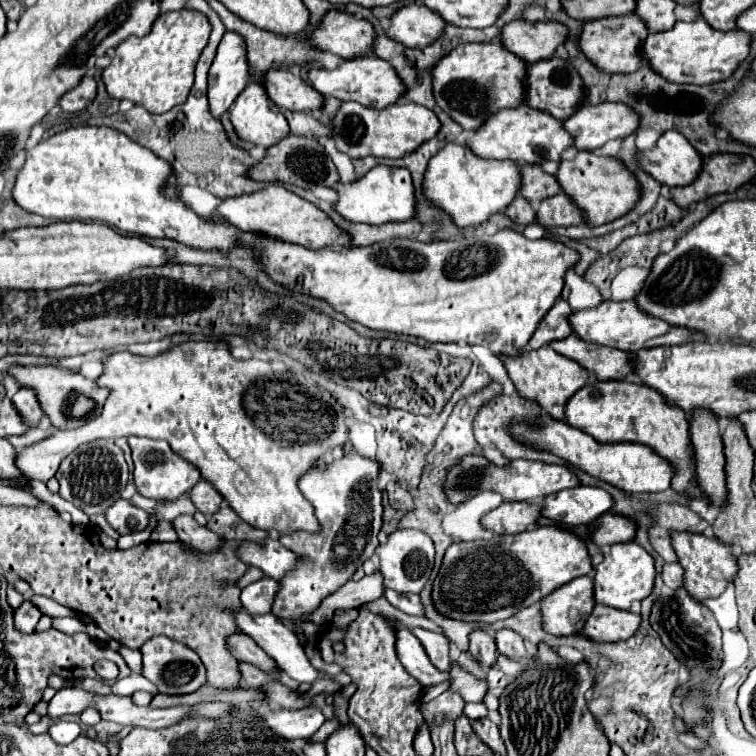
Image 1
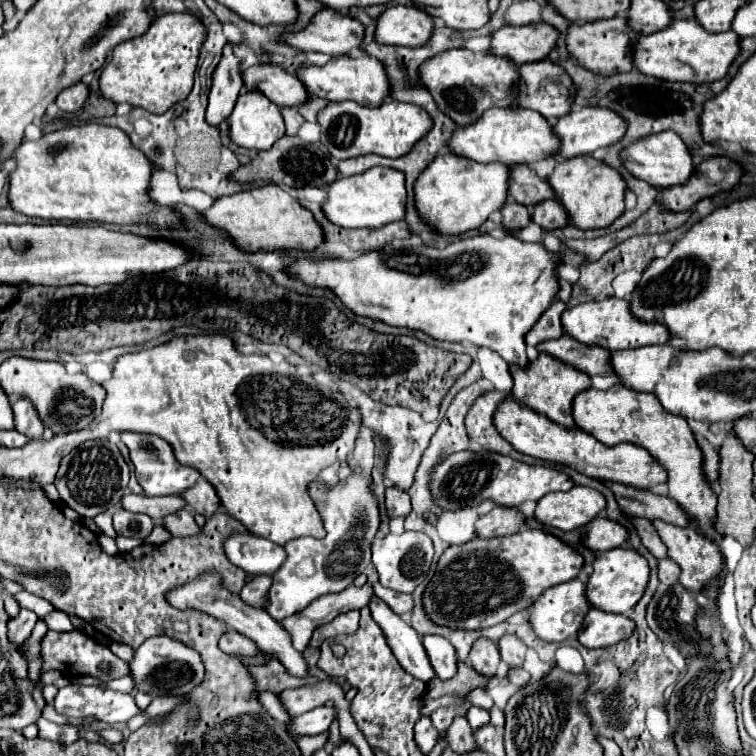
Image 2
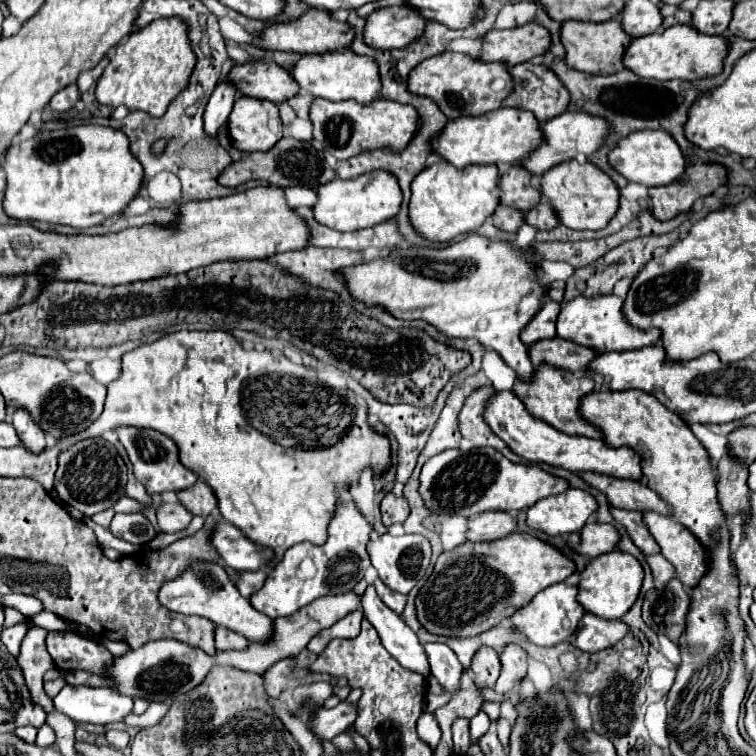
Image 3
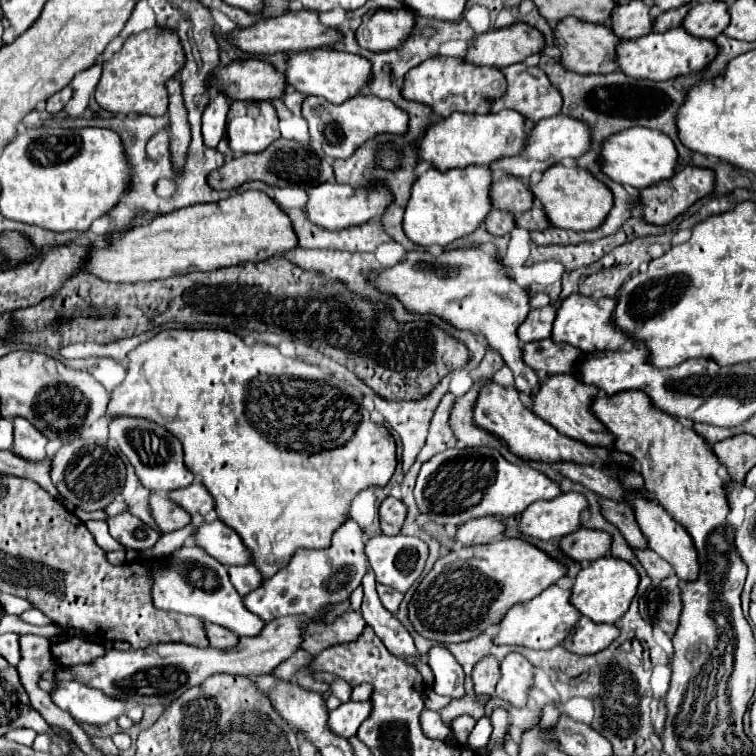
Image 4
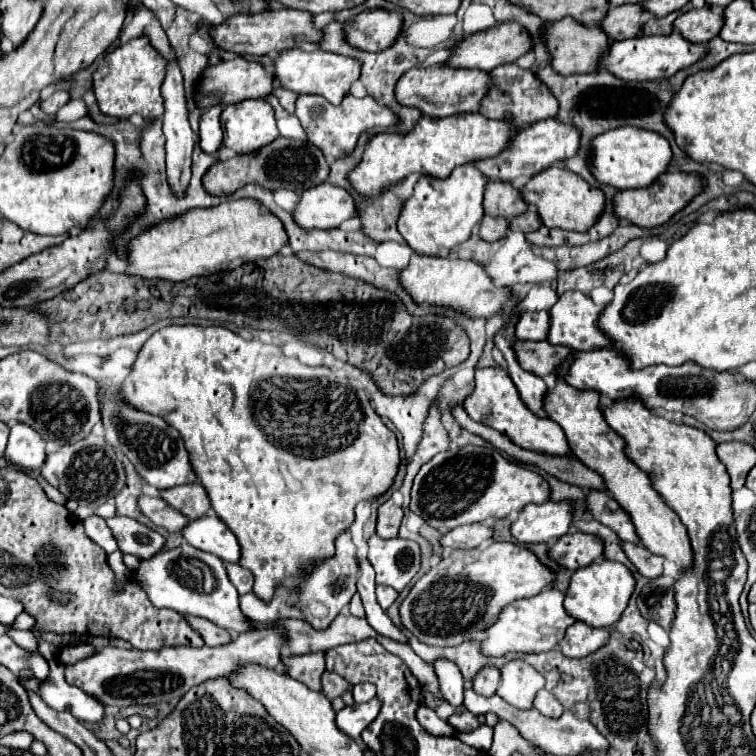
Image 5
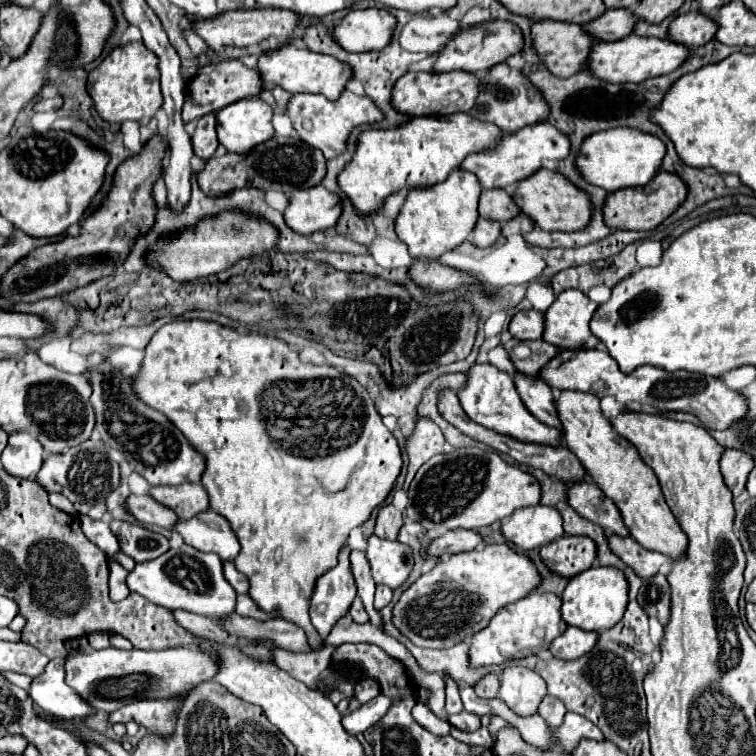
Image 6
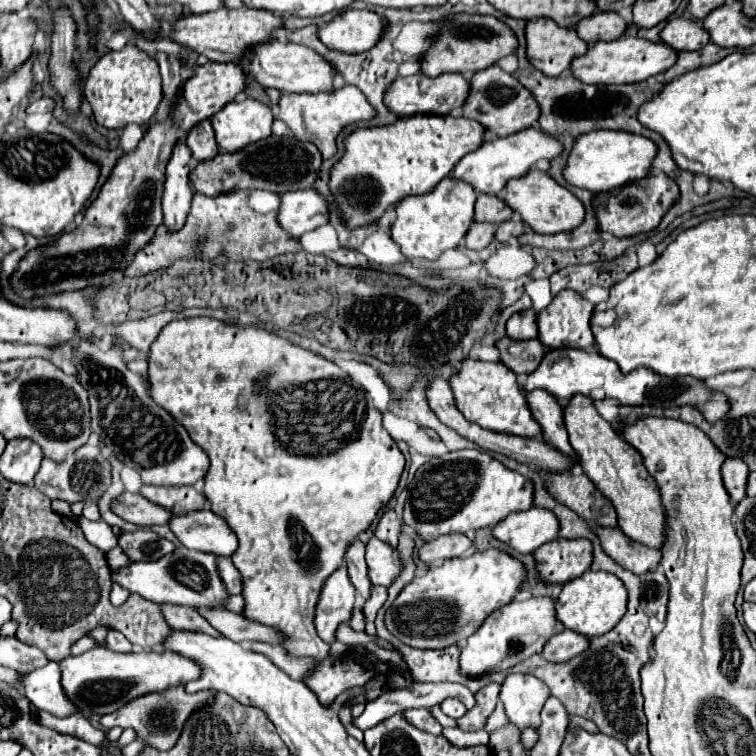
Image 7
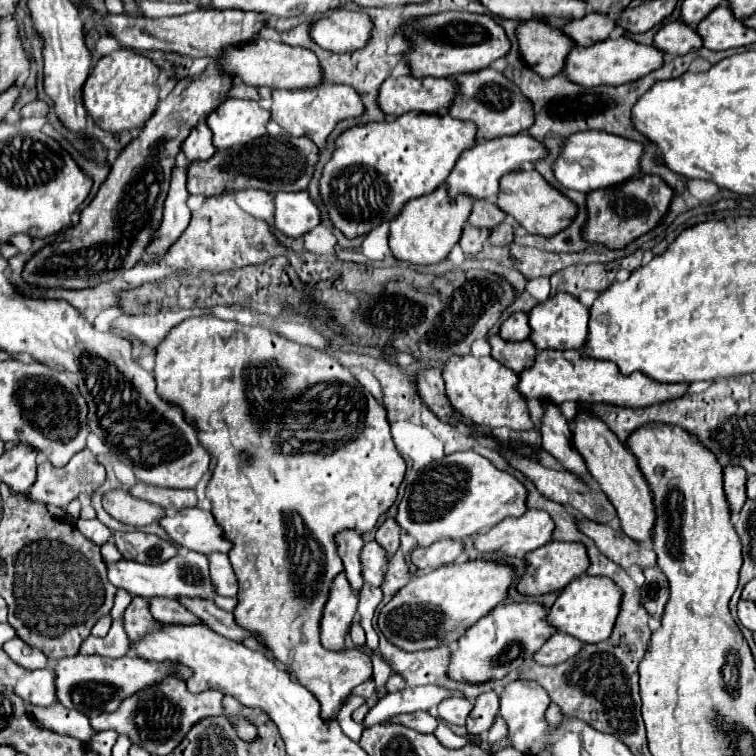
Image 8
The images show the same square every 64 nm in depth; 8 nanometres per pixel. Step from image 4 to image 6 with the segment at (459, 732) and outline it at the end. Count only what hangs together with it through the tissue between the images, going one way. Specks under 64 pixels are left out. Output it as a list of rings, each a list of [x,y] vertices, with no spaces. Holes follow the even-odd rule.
[[[460,712],[460,714],[450,716],[450,724],[454,728],[458,728],[458,730],[464,730],[464,732],[474,732],[474,730],[478,730],[482,726],[480,716],[472,714],[472,712]]]

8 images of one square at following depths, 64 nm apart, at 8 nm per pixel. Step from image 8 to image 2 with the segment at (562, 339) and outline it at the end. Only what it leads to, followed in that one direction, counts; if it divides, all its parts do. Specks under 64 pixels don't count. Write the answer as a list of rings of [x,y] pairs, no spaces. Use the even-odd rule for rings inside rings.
[[[614,296],[604,300],[590,300],[590,302],[566,308],[562,314],[562,328],[564,328],[564,334],[576,338],[578,342],[586,346],[600,346],[610,352],[640,348],[650,344],[664,344],[670,340],[668,328],[662,328],[662,324],[656,324],[656,322],[644,324],[636,320],[628,308],[628,300],[614,298]]]

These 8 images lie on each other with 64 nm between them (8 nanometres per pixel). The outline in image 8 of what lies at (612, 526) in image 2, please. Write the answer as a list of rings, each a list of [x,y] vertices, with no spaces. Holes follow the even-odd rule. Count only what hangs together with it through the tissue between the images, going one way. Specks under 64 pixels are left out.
[[[548,542],[542,548],[528,552],[524,560],[526,560],[526,570],[516,584],[516,590],[524,596],[544,596],[550,592],[558,592],[566,584],[570,584],[574,578],[580,578],[588,568],[586,548],[576,542]],[[544,556],[548,556],[550,562],[544,562]]]

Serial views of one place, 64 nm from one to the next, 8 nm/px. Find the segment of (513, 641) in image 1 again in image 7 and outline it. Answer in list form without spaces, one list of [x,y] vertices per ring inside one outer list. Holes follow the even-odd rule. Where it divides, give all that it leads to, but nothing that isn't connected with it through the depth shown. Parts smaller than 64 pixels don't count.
[[[510,674],[500,690],[500,700],[504,704],[504,712],[508,716],[508,720],[522,732],[526,728],[538,730],[540,728],[540,712],[544,702],[548,700],[548,686],[544,686],[540,680],[536,680],[534,676],[528,674]]]

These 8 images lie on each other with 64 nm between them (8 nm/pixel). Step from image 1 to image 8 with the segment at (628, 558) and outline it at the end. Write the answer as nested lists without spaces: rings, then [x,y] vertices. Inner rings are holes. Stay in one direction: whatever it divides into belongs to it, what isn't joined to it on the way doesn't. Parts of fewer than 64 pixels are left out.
[[[584,574],[572,580],[558,594],[554,606],[548,612],[548,624],[554,626],[558,632],[578,638],[582,644],[598,644],[608,640],[608,636],[612,634],[612,628],[620,610],[620,600],[622,600],[622,592],[612,580]]]

